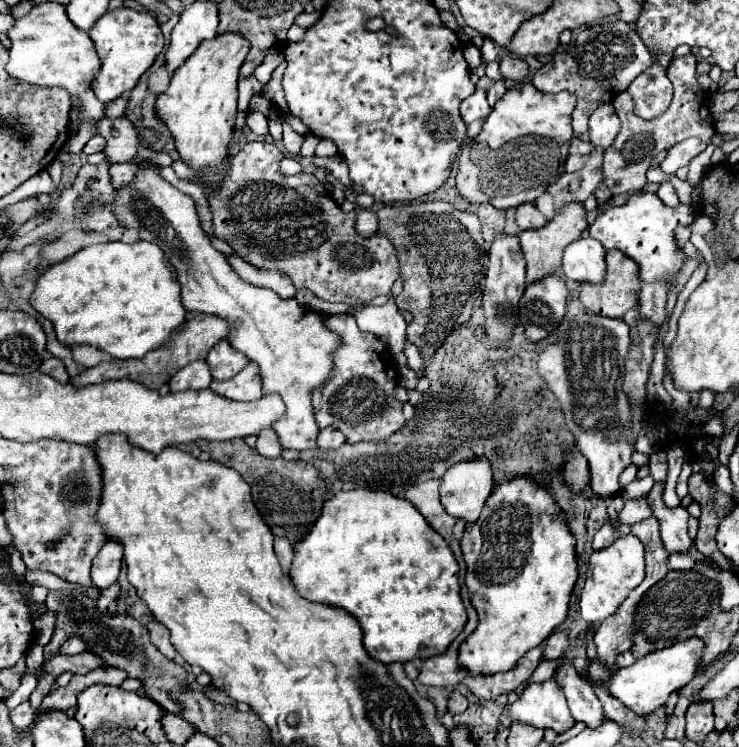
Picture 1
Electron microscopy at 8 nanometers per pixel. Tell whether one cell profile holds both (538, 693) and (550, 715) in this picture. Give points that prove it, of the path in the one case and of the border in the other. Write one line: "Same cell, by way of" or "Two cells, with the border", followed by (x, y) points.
Same cell, by way of (545, 704)

